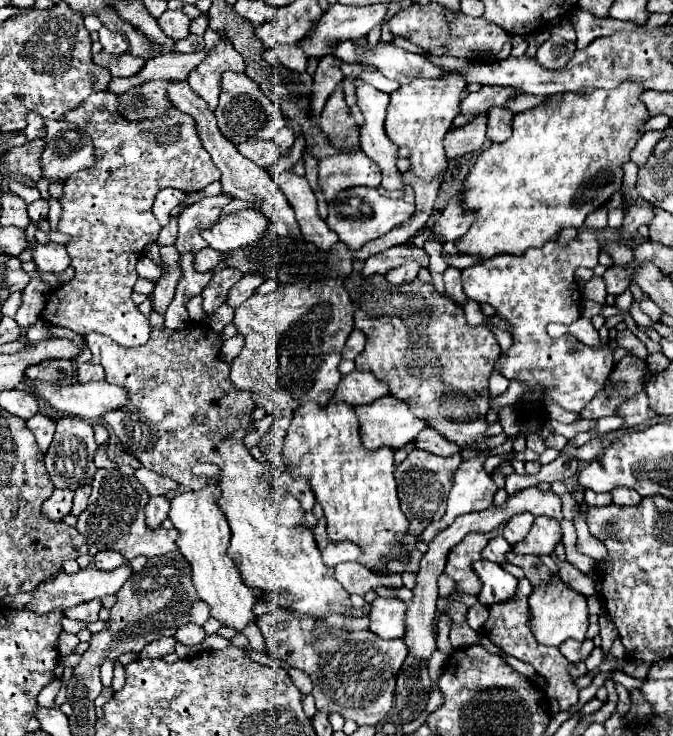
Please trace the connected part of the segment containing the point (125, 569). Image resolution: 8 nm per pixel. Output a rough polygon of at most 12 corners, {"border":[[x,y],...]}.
{"border":[[133,570],[59,572],[29,594],[7,596],[11,608],[37,614],[117,594]]}

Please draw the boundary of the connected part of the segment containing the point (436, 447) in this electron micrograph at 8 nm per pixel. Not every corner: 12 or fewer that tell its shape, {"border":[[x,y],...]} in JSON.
{"border":[[425,428],[415,446],[437,456],[453,456],[457,444],[435,428]]}

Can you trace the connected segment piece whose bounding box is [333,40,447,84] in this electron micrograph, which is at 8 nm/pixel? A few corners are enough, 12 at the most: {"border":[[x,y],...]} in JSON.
{"border":[[389,42],[333,44],[343,62],[367,64],[405,84],[447,70]]}

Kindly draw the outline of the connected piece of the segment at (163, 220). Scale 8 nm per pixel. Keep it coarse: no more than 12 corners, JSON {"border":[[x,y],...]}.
{"border":[[163,188],[155,196],[153,214],[161,226],[169,224],[171,210],[185,194]]}

